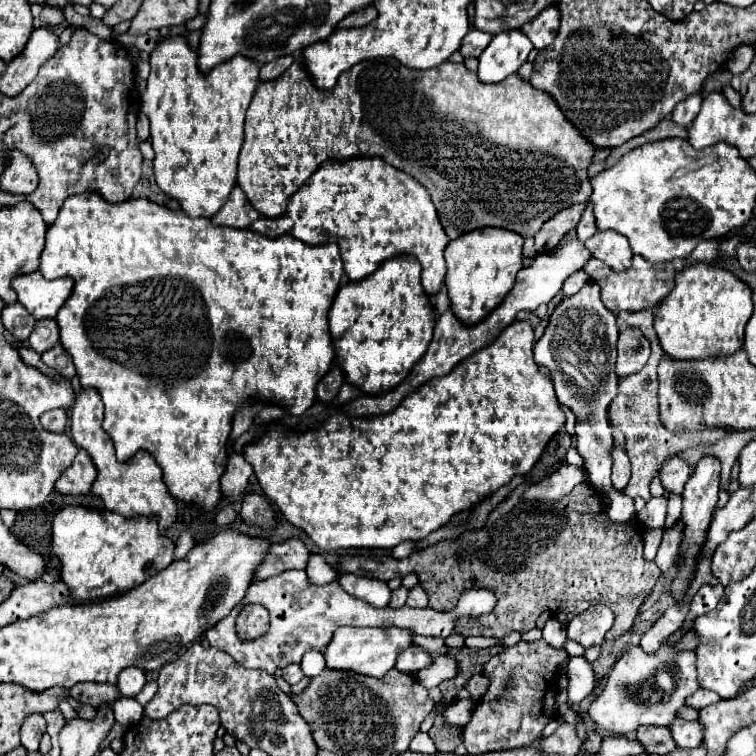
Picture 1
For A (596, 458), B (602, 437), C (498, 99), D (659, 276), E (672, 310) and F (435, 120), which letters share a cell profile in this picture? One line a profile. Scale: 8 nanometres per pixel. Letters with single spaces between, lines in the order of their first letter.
A B
C F
D
E

